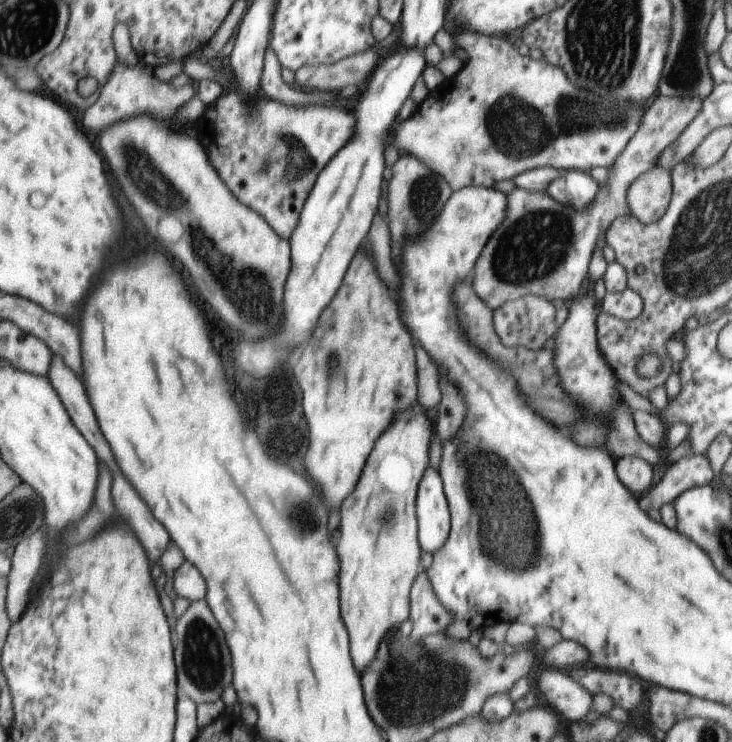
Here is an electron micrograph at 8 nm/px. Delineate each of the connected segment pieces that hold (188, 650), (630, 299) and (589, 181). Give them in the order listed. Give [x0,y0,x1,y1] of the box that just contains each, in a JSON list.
[[174,600,232,704],[600,287,642,321],[546,169,598,210]]

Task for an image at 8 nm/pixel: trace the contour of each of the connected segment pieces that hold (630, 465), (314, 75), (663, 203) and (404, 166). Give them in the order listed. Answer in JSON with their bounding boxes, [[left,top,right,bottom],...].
[[618,456,654,494],[294,52,380,90],[626,166,672,225],[388,156,453,258]]

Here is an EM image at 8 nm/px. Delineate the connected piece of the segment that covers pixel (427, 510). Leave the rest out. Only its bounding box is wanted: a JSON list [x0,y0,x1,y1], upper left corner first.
[418,468,451,554]

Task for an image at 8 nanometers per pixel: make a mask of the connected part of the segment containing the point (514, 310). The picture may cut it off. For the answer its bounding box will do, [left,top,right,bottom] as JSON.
[494,294,557,350]

